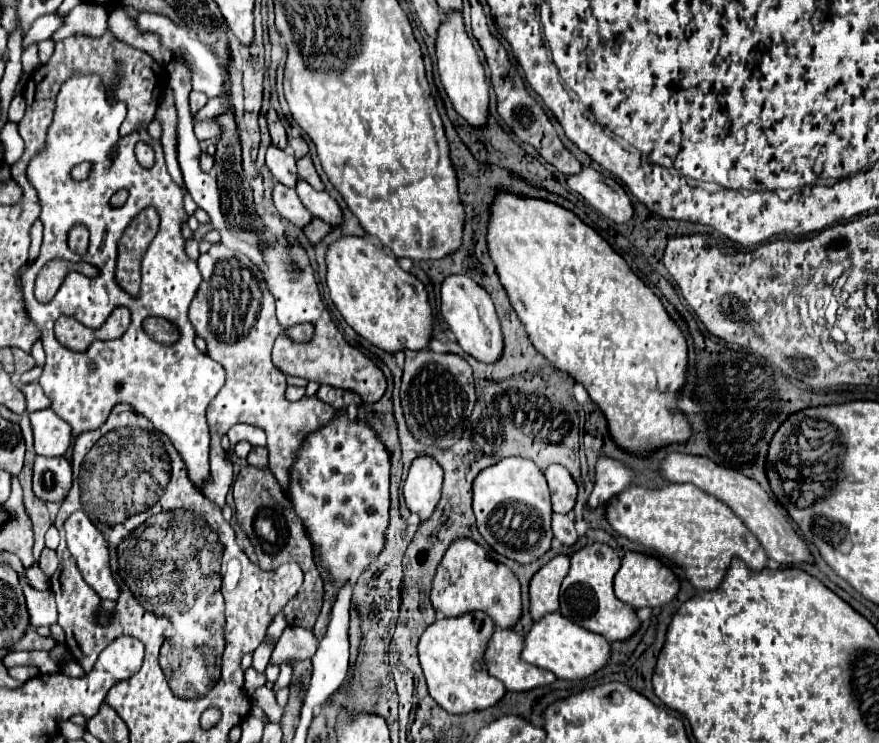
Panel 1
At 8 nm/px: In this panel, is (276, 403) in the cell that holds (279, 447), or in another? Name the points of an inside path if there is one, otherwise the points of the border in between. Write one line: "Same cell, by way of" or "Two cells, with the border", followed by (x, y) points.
Same cell, by way of (283, 443)

